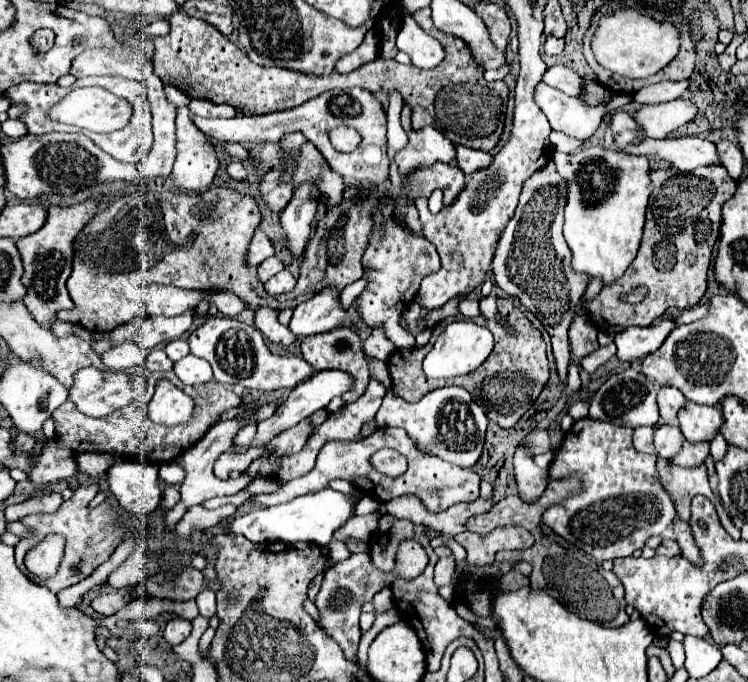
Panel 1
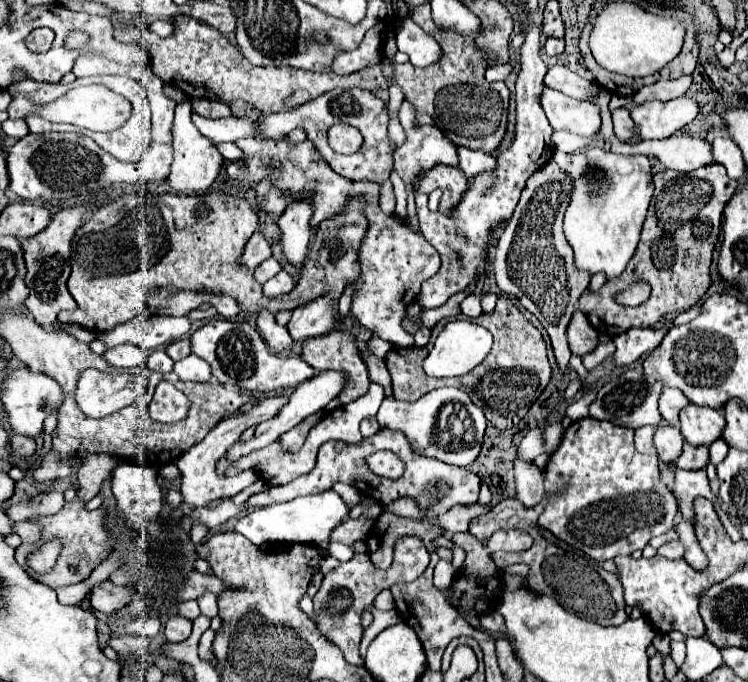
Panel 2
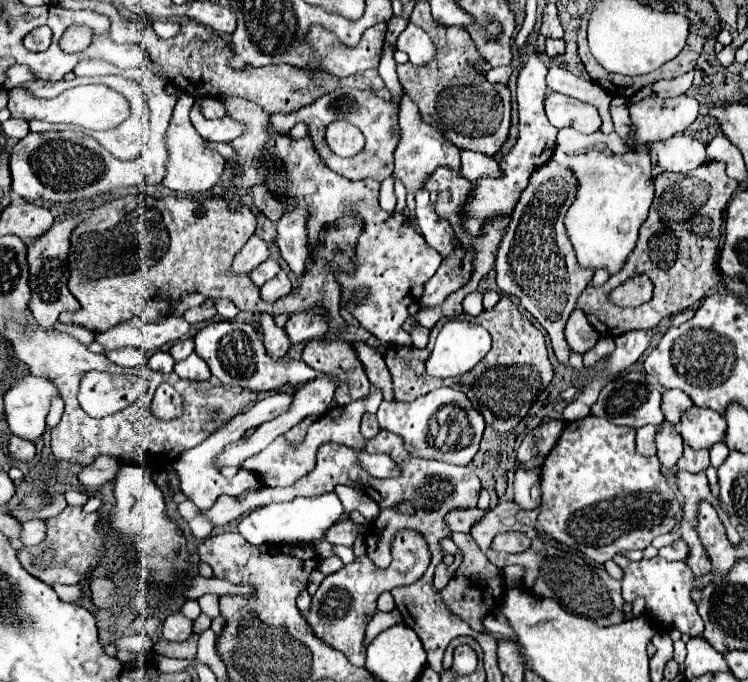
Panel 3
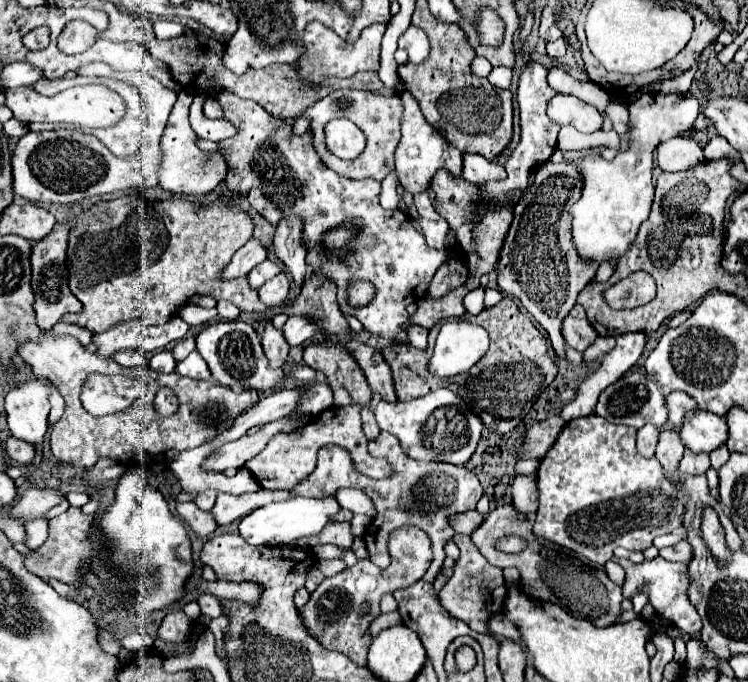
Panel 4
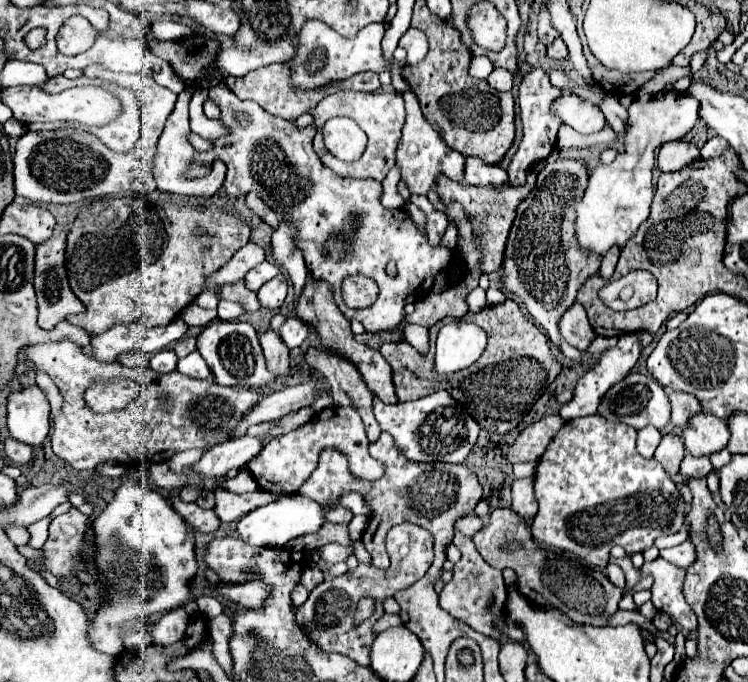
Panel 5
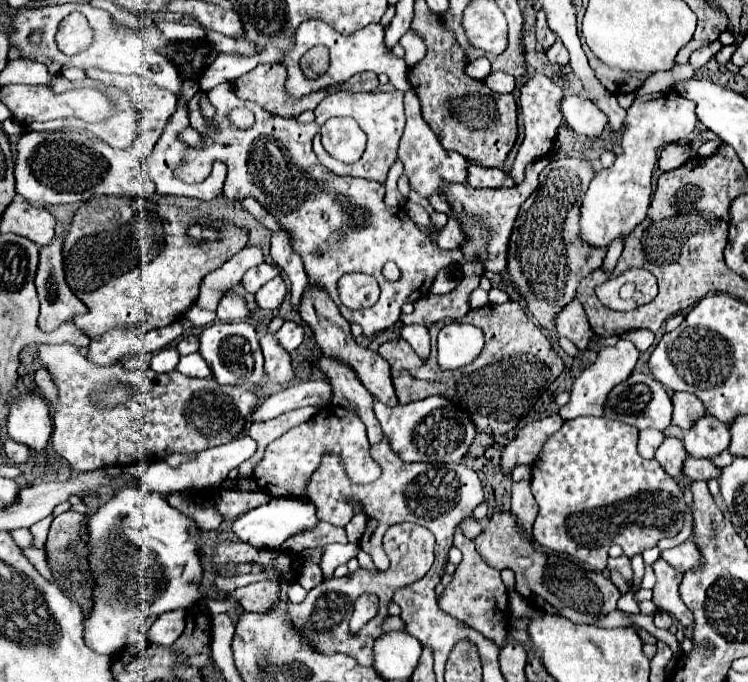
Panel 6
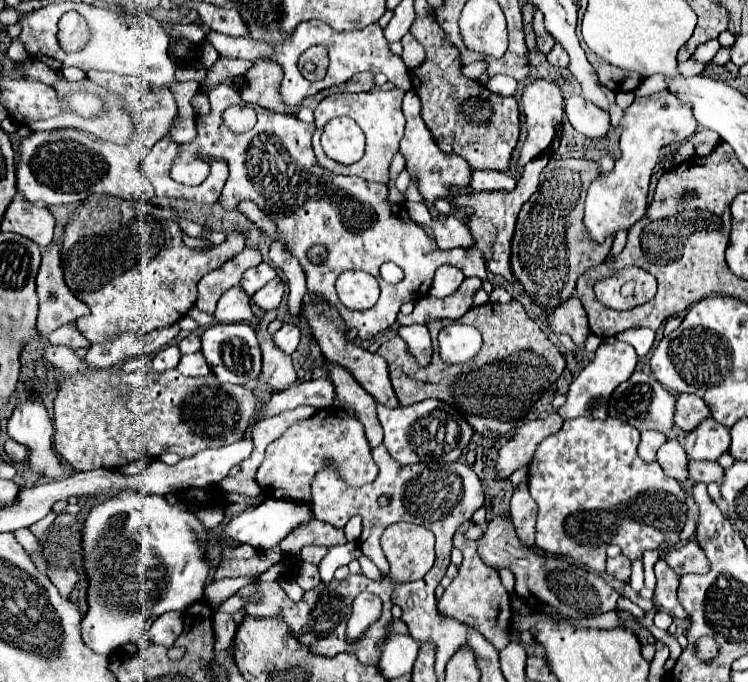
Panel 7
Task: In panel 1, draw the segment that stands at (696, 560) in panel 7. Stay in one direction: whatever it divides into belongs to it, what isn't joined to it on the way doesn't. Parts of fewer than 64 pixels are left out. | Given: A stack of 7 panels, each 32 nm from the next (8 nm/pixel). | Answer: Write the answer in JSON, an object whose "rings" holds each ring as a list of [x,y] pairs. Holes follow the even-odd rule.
{"rings":[[[664,538],[664,540],[662,540],[662,544],[656,548],[656,554],[664,554],[664,556],[676,556],[676,554],[680,554],[680,548],[678,548],[678,544],[676,544],[674,540]]]}

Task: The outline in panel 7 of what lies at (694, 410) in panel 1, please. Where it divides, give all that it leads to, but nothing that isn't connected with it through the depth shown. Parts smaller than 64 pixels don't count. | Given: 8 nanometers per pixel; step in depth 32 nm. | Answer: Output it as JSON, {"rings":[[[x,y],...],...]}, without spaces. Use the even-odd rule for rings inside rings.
{"rings":[[[712,416],[698,424],[696,430],[688,432],[684,438],[684,448],[688,458],[694,460],[716,460],[730,446],[730,432],[722,424],[716,424]]]}

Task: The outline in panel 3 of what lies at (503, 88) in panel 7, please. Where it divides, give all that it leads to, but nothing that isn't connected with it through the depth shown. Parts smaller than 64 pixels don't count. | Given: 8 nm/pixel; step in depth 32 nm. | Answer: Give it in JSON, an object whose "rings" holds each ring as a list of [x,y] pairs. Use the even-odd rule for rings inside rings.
{"rings":[[[498,66],[498,68],[490,68],[488,72],[486,72],[486,80],[488,82],[500,82],[500,84],[506,84],[508,82],[508,78],[510,78],[510,74],[512,74],[512,66]]]}

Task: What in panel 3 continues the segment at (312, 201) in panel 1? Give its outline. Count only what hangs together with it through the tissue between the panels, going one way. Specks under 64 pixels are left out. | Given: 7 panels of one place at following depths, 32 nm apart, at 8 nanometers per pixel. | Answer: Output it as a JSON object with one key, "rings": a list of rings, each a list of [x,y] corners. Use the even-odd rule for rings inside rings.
{"rings":[[[296,208],[296,212],[284,214],[276,222],[276,226],[278,226],[276,244],[280,246],[280,254],[288,262],[296,278],[300,278],[308,258],[308,242],[306,242],[308,230],[304,230],[304,208]]]}

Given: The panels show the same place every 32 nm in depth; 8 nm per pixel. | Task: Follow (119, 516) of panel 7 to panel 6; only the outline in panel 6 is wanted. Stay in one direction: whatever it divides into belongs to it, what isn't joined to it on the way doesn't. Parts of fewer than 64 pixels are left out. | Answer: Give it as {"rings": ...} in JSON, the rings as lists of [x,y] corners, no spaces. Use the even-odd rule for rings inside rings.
{"rings":[[[124,484],[108,504],[104,504],[96,514],[90,516],[88,532],[90,532],[88,560],[96,580],[96,588],[94,588],[94,608],[86,620],[84,638],[92,650],[112,656],[124,646],[130,628],[144,624],[146,622],[144,618],[160,616],[164,612],[178,608],[188,608],[190,604],[198,602],[198,598],[202,598],[198,590],[202,580],[202,566],[196,554],[200,530],[192,520],[188,520],[184,514],[172,508],[162,494],[144,492],[134,484]]]}

